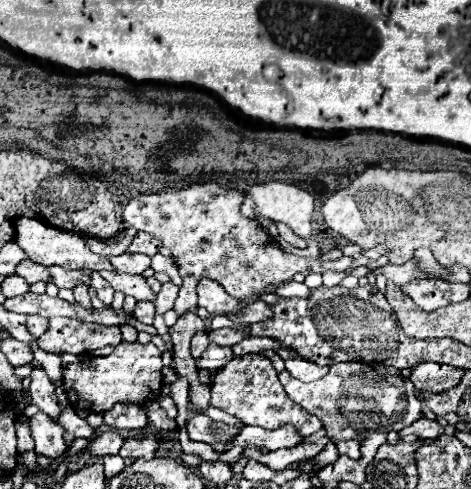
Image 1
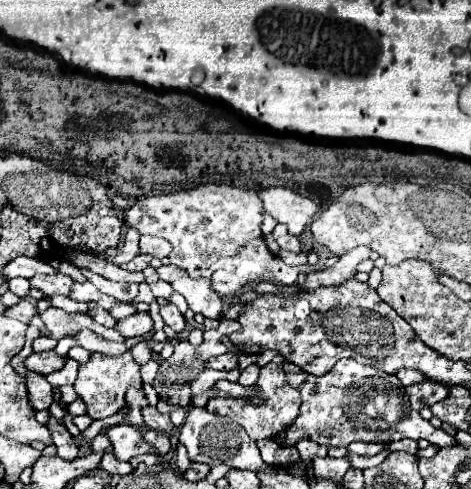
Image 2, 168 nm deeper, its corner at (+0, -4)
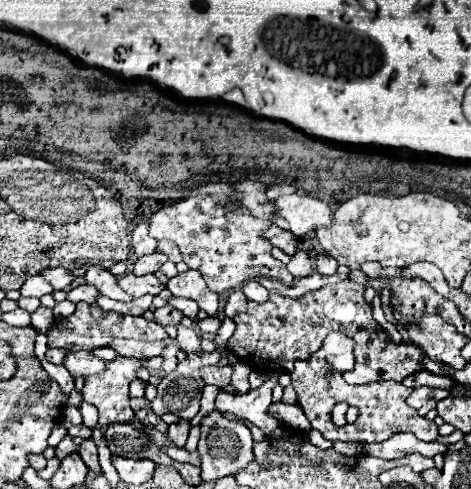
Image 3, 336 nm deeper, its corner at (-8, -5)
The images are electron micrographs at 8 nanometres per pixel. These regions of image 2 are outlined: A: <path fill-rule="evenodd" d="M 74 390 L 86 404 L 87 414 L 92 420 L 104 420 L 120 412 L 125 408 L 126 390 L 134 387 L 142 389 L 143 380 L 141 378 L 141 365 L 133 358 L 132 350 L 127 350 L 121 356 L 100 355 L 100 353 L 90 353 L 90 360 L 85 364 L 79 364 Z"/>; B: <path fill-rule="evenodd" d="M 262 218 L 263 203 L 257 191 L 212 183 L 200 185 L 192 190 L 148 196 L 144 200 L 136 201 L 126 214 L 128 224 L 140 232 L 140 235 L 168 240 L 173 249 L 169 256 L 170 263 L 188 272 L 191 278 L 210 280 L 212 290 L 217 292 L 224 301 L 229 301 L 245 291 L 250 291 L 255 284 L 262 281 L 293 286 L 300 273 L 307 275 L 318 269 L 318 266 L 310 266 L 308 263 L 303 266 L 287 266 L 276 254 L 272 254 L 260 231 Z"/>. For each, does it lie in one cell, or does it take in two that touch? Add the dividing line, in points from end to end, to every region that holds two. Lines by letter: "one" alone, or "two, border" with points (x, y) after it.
A: one
B: one

